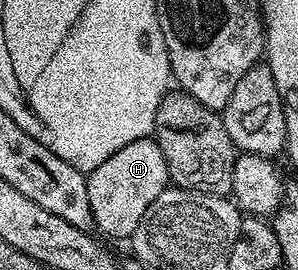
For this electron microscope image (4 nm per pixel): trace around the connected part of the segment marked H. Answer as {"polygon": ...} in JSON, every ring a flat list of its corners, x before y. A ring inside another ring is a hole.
{"polygon":[[153,137,132,140,132,144,125,143,124,148,111,150,104,164,93,167,86,174,88,204,92,208,94,226,110,238,130,239,136,228,140,228,140,220,144,212,148,212,152,200,170,185,164,152,160,152]]}

